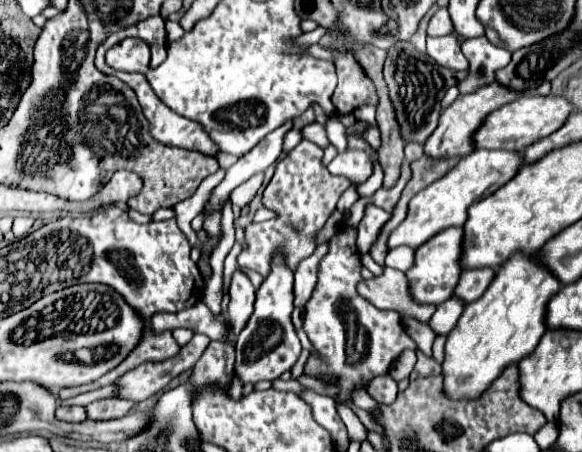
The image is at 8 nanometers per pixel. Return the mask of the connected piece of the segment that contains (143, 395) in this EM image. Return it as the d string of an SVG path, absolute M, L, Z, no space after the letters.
M195 335L185 347L181 347L179 355L161 361L161 363L143 363L137 369L123 375L119 381L115 381L121 391L117 397L131 399L135 403L159 393L167 383L177 377L179 373L193 369L193 365L199 361L199 355L209 345L207 335Z

